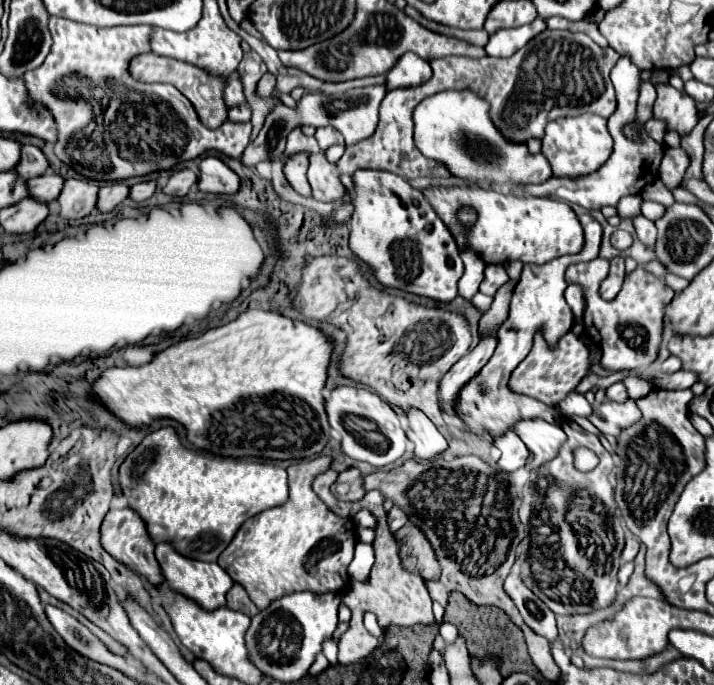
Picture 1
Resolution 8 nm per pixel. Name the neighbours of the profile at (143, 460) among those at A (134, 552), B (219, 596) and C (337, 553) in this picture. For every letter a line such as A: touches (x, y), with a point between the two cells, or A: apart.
A: touches (144, 523)
B: touches (182, 554)
C: touches (257, 514)

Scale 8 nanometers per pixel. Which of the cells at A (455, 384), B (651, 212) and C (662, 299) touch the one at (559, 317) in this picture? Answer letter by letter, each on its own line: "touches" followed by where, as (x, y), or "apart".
A: touches (479, 370)
B: apart
C: touches (576, 263)

